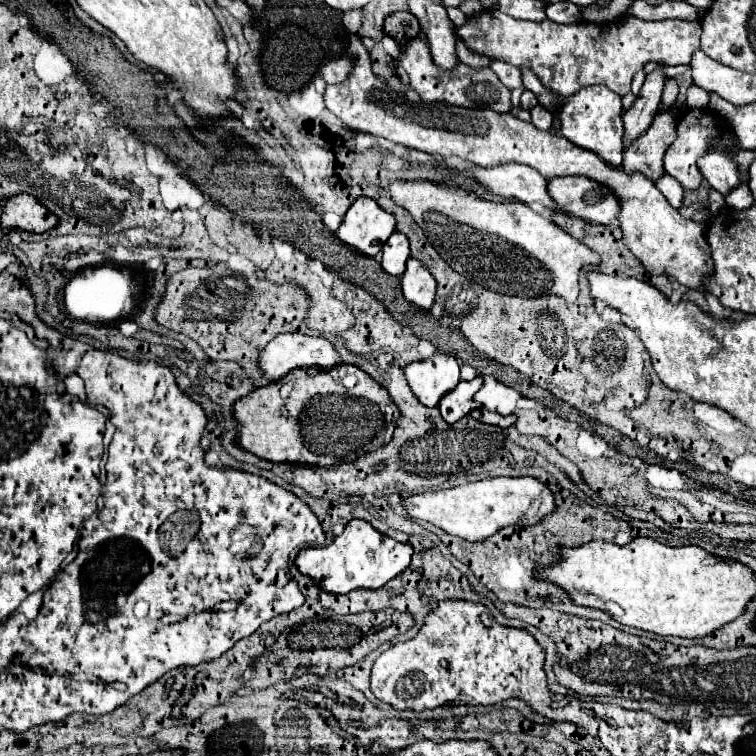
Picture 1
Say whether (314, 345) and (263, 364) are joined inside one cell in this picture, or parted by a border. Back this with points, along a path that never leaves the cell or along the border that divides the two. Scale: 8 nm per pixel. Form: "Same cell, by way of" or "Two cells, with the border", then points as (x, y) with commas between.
Same cell, by way of (288, 354)

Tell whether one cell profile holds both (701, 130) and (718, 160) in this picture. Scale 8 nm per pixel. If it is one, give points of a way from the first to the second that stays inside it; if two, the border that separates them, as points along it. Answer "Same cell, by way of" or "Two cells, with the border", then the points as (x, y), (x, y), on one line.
Two cells, with the border (704, 182), (704, 175), (699, 167), (699, 159), (708, 153), (708, 150), (711, 148), (711, 141), (715, 139), (721, 139), (727, 147)

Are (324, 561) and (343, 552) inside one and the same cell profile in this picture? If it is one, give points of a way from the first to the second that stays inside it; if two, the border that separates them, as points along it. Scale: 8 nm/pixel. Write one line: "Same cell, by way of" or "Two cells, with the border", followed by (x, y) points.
Same cell, by way of (334, 562)

